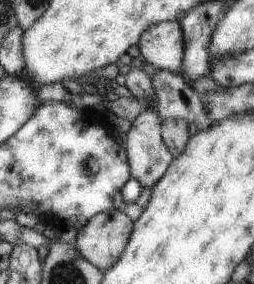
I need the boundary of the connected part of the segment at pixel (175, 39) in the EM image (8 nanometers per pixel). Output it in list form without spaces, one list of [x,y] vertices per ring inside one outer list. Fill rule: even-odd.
[[[180,20],[151,25],[138,46],[144,62],[154,68],[182,72],[184,46]]]

